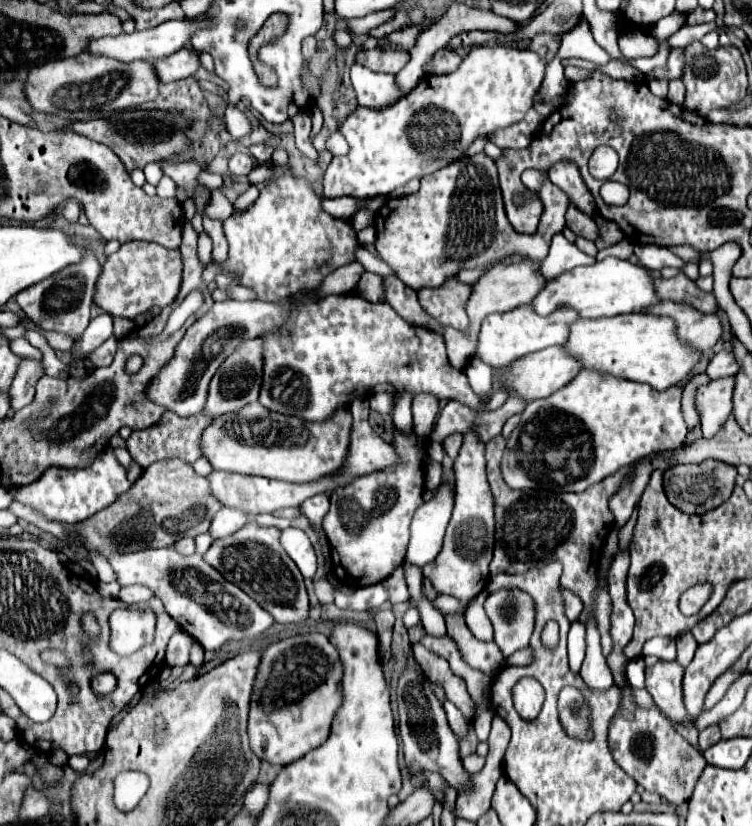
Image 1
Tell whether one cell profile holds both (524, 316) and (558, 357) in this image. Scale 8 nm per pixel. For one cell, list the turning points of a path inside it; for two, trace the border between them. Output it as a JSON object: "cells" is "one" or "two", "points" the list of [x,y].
{"cells":"two","points":[[499,371],[513,363],[513,361],[525,357],[525,355],[542,351],[547,349],[547,347],[564,345]]}

